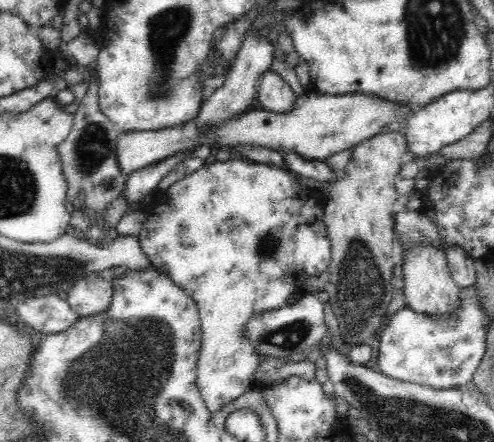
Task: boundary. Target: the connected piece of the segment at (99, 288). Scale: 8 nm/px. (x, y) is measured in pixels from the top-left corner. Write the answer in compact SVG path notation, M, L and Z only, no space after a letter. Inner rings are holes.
M91 273L80 278L63 296L76 315L87 318L105 310L110 304L112 289L111 282L106 282L98 273Z

